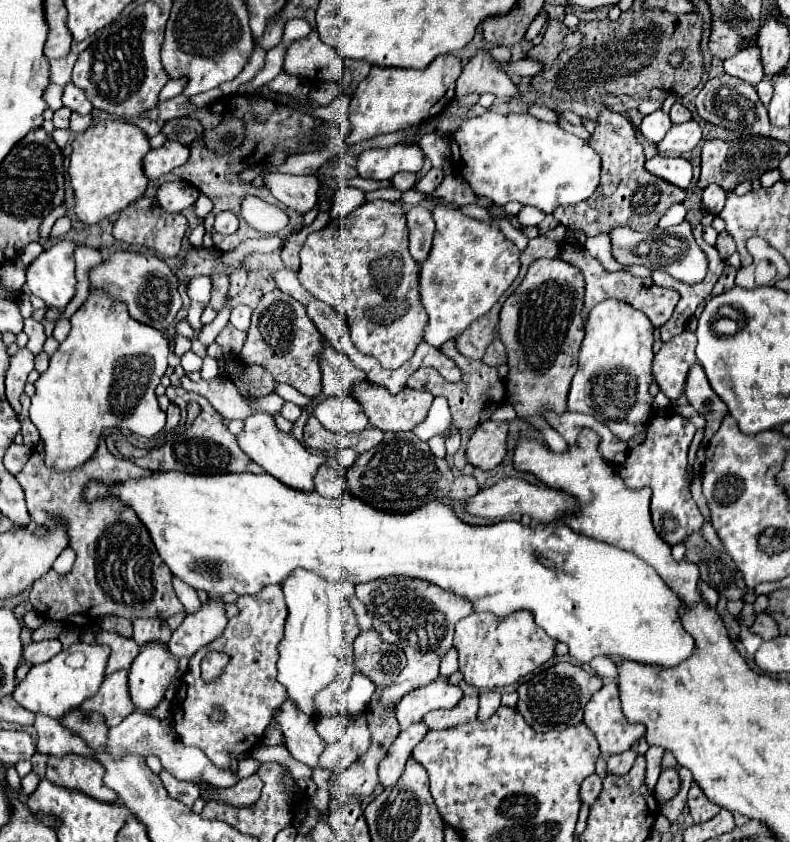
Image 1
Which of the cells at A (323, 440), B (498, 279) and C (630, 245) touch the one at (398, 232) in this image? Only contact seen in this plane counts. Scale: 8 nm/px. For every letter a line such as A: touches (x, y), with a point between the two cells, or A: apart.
A: apart
B: touches (420, 302)
C: apart

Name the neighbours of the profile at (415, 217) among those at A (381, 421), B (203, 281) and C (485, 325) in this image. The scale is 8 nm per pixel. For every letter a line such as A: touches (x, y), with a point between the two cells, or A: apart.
A: apart
B: apart
C: apart

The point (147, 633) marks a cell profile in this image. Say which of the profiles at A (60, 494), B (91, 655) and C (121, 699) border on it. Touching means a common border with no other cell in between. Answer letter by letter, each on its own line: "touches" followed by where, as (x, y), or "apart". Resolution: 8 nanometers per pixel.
A: touches (149, 616)
B: apart
C: apart

